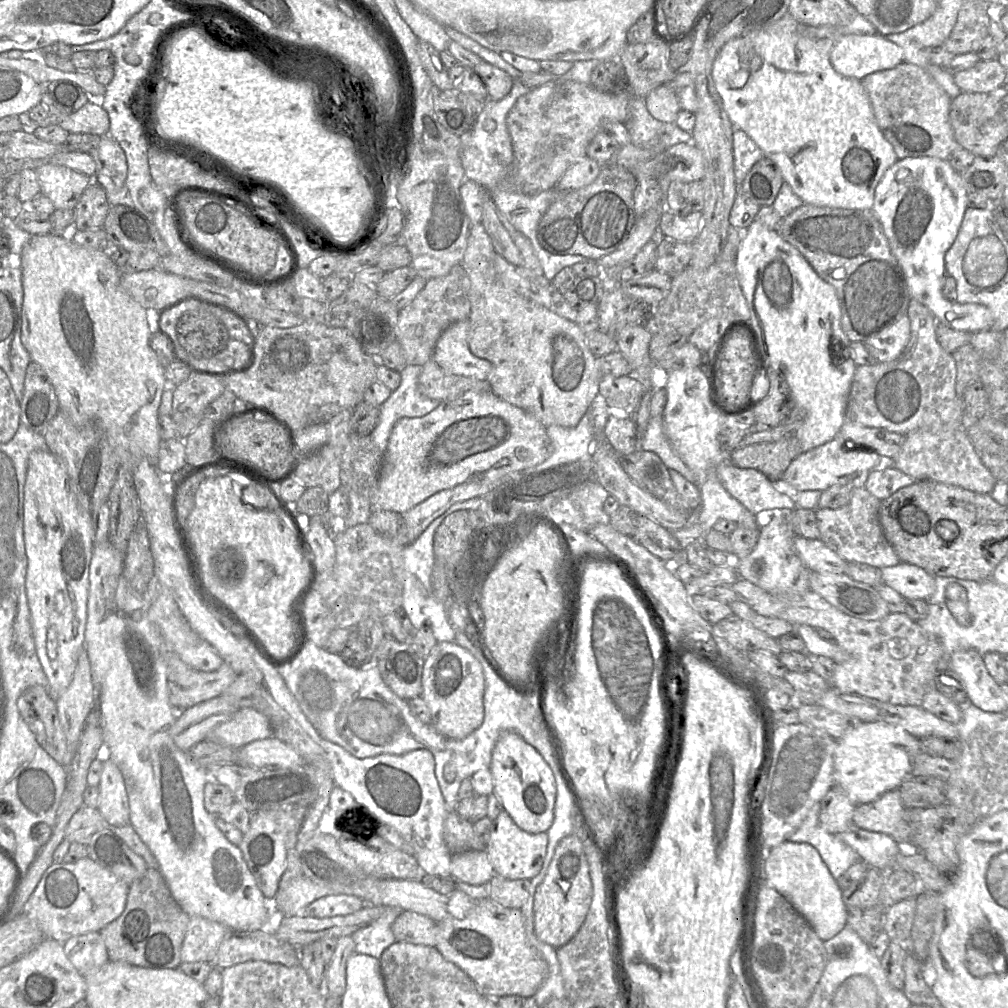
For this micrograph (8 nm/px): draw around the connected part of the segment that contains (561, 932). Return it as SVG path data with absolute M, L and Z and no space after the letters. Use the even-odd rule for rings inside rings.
M574 833L562 838L555 849L543 881L538 885L533 902L534 933L555 949L568 943L578 932L592 900L592 883L583 845Z

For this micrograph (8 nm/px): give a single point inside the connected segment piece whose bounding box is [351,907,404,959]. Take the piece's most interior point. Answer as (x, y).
(372, 939)

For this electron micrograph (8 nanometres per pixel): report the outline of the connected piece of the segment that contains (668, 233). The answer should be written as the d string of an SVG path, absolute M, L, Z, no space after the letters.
M664 210L659 220L658 232L662 237L669 240L693 243L700 231L702 221L701 211L679 216Z

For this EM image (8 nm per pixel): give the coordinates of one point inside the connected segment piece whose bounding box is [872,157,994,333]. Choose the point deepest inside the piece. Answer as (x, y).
(920, 202)

